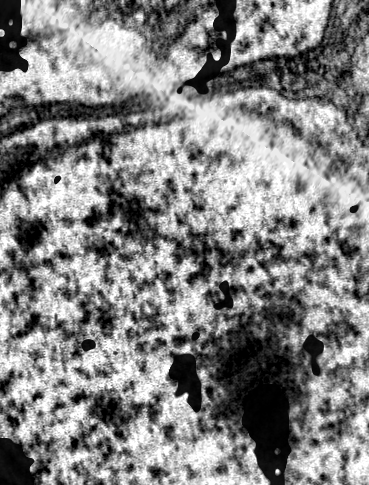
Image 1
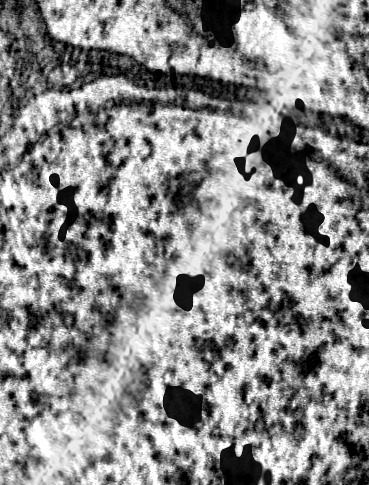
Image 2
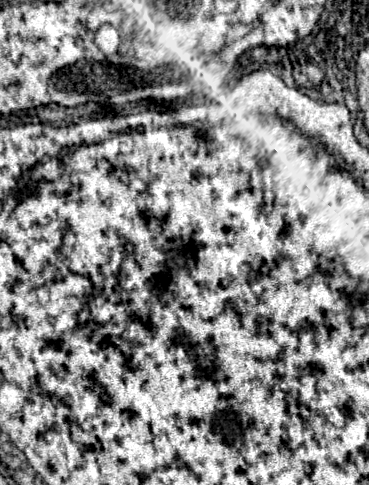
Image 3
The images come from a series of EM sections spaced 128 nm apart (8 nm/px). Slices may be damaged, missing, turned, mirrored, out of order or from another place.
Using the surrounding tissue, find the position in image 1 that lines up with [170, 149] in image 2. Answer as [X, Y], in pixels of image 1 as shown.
[212, 162]

